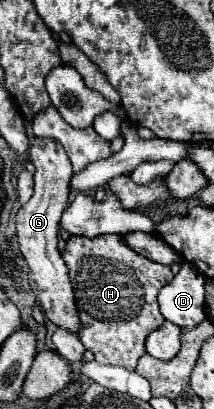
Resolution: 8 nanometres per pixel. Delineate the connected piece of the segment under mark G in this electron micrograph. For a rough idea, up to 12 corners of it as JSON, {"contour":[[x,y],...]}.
{"contour":[[35,138],[35,194],[17,212],[17,242],[45,316],[79,332],[57,246],[71,162]]}

